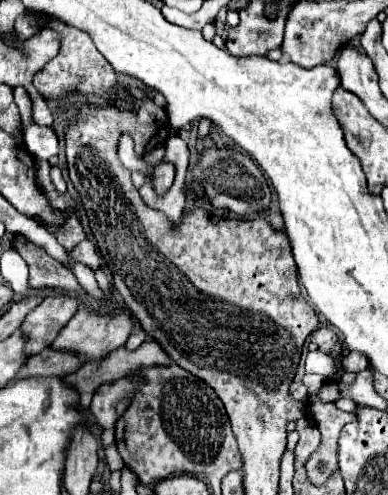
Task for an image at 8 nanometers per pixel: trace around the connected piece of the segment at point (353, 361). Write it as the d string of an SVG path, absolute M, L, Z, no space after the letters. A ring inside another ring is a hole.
M352 351L343 357L342 366L346 372L358 373L368 367L368 361L363 354Z

